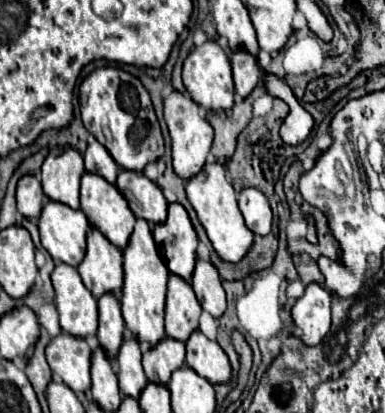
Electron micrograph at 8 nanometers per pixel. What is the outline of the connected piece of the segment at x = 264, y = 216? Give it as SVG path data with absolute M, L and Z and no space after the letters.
M243 188L239 192L239 208L243 212L245 224L253 234L269 234L271 232L271 208L263 192L257 188Z

